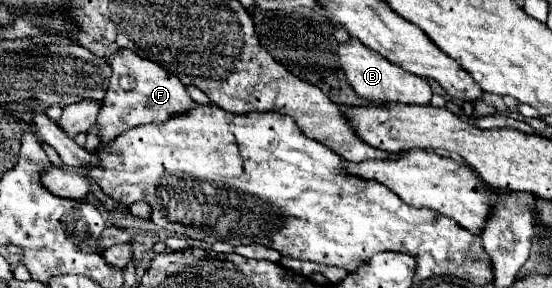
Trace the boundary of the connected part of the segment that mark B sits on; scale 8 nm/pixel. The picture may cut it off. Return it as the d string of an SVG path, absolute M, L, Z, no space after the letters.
M350 38L348 44L340 44L338 54L340 54L342 70L344 70L350 86L354 88L354 92L360 98L366 98L368 102L374 102L380 106L384 106L384 104L430 104L432 88L430 88L428 80L408 74L394 62L386 60L378 52L360 44L356 38Z

